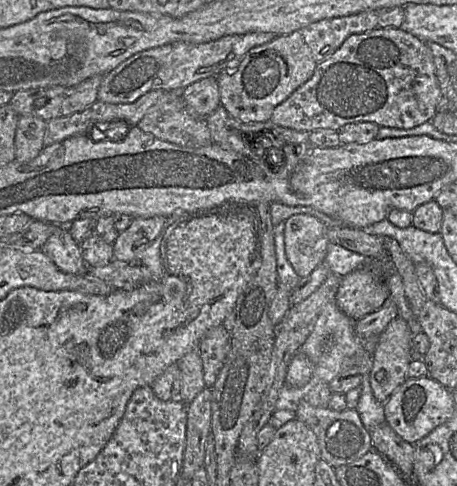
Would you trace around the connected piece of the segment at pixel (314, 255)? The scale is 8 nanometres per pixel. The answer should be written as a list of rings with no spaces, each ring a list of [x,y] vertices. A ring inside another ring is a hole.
[[[298,213],[284,221],[285,254],[299,277],[323,262],[328,243],[327,225],[316,216]]]

